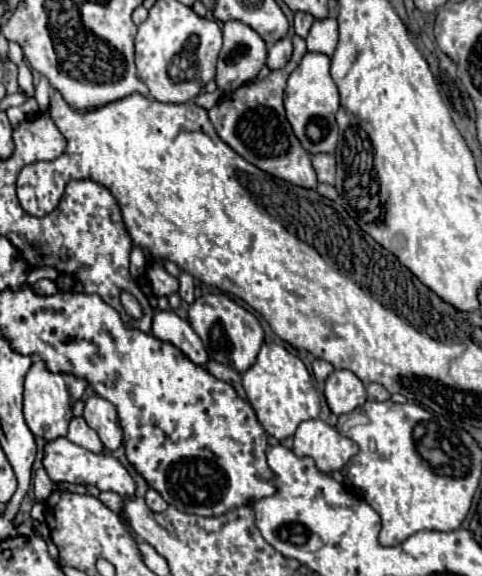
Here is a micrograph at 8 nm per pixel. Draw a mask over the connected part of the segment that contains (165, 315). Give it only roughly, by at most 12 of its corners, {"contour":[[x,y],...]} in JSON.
{"contour":[[157,297],[151,333],[173,343],[193,363],[205,365],[209,355],[191,325],[173,311],[161,311]]}

